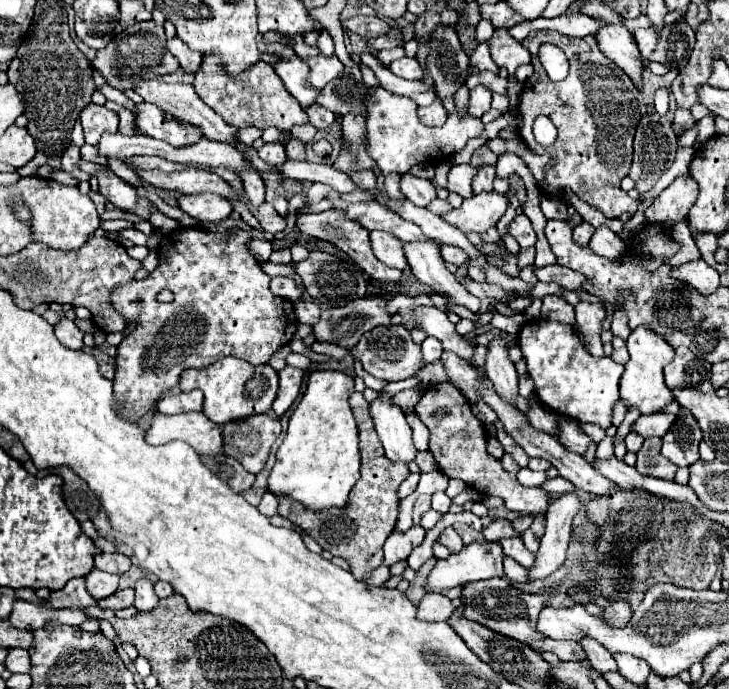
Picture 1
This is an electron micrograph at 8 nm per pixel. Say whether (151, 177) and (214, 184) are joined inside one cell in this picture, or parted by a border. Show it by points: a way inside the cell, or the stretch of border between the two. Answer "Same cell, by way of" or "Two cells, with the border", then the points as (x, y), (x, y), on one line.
Same cell, by way of (183, 179)

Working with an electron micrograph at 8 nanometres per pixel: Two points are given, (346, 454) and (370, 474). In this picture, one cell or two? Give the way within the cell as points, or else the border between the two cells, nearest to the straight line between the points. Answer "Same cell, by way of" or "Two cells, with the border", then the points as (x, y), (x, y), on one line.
Two cells, with the border (326, 509), (345, 507), (349, 493), (353, 490), (355, 483), (357, 483), (360, 477), (361, 456), (358, 427), (349, 400)

